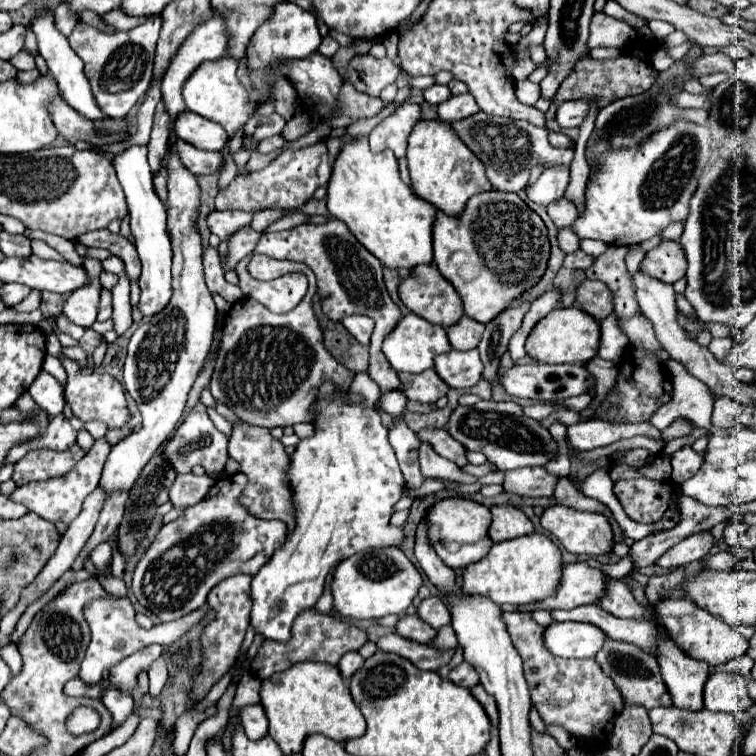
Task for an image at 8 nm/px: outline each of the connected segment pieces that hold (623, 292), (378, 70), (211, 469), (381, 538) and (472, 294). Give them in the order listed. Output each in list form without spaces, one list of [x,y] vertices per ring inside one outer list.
[[[609,245],[601,256],[595,258],[593,266],[585,270],[589,278],[601,280],[611,288],[615,314],[625,318],[639,312],[639,304],[635,302],[635,296],[633,296],[631,276],[625,266],[625,254],[628,250],[628,247]]]
[[[355,56],[349,66],[347,66],[347,76],[349,80],[355,84],[355,88],[359,90],[359,82],[361,82],[361,90],[369,96],[379,96],[379,92],[395,82],[399,78],[401,68],[395,66],[391,60],[387,58],[373,58],[373,56]]]
[[[191,412],[185,418],[185,422],[179,426],[175,438],[169,440],[163,446],[163,452],[167,454],[167,460],[171,462],[171,466],[175,466],[175,470],[179,474],[191,472],[191,468],[199,464],[199,466],[203,466],[207,470],[209,476],[215,476],[215,474],[219,474],[225,468],[225,462],[229,458],[229,454],[227,454],[227,436],[221,434],[213,426],[213,422],[207,416],[207,412]]]
[[[341,394],[341,400],[337,402],[319,400],[315,404],[315,434],[297,444],[289,466],[289,484],[297,510],[295,532],[289,534],[285,546],[275,552],[275,556],[259,570],[259,574],[251,582],[251,624],[255,632],[271,640],[285,642],[289,638],[295,616],[301,610],[315,606],[317,598],[323,592],[327,572],[339,560],[349,558],[351,554],[357,554],[367,548],[399,546],[403,538],[401,528],[389,526],[393,506],[405,490],[405,478],[399,470],[395,452],[387,440],[387,428],[381,424],[381,418],[373,408],[359,406],[357,396],[351,396],[355,406],[347,406],[347,398],[349,394]]]
[[[489,190],[471,196],[459,216],[449,216],[437,210],[433,224],[433,254],[435,266],[461,296],[465,314],[481,324],[487,324],[495,318],[495,314],[499,314],[499,310],[505,310],[511,304],[511,298],[517,298],[539,282],[549,260],[549,238],[543,220],[517,194]]]

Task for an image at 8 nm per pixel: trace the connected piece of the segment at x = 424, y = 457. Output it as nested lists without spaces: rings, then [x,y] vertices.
[[[421,442],[419,448],[419,464],[421,464],[421,472],[427,478],[443,478],[443,480],[455,480],[459,484],[473,484],[477,482],[475,476],[465,474],[459,466],[455,466],[453,462],[441,458],[429,442]]]

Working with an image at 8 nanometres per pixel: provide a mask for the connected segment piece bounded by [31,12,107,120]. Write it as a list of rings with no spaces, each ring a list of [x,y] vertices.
[[[47,12],[47,14],[41,14],[37,16],[33,22],[33,32],[37,36],[37,44],[39,44],[39,54],[45,58],[47,66],[49,66],[49,72],[51,76],[55,78],[57,86],[59,86],[59,92],[61,92],[61,98],[71,106],[75,108],[81,116],[89,118],[89,120],[105,120],[107,116],[99,110],[99,106],[95,104],[95,98],[93,98],[93,92],[91,92],[91,86],[87,82],[87,76],[83,72],[83,60],[71,50],[67,38],[55,30],[55,24],[53,24],[53,12]]]

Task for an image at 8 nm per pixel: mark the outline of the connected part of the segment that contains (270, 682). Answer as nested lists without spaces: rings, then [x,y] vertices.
[[[299,662],[291,670],[263,680],[261,706],[269,720],[269,736],[279,744],[283,754],[301,752],[301,740],[309,734],[323,734],[335,742],[345,742],[365,732],[365,718],[355,706],[339,668],[323,662]]]

